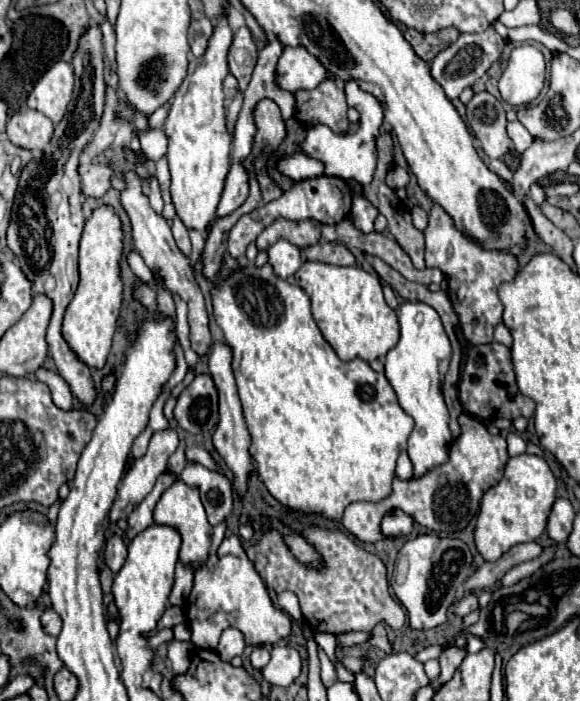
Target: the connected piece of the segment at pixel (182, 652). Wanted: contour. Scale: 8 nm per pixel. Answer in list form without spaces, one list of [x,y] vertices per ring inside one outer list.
[[[171,640],[167,644],[167,656],[171,660],[171,668],[175,672],[185,672],[189,666],[189,652],[193,652],[193,644],[191,642],[179,642],[179,640]]]

